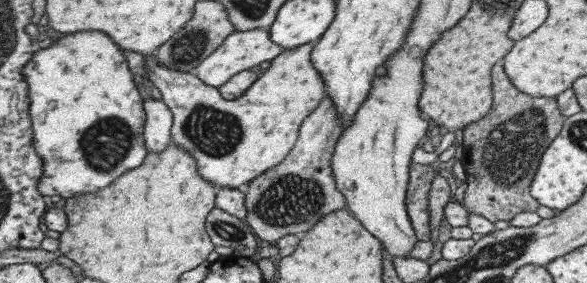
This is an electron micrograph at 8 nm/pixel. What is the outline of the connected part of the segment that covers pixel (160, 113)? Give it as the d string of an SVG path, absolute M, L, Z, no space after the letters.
M144 98L146 121L144 124L144 142L146 152L161 154L172 142L172 112L163 100Z

